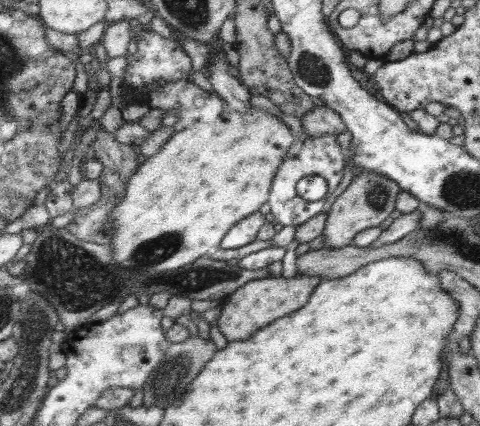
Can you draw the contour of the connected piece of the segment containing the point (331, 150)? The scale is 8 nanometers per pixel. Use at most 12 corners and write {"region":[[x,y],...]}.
{"region":[[337,135],[295,140],[267,201],[283,227],[321,214],[326,198],[298,196],[300,178],[322,176],[330,194],[344,175]]}

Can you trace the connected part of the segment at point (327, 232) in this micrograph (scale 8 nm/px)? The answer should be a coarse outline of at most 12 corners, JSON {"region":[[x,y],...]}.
{"region":[[373,173],[354,176],[327,214],[325,247],[348,247],[380,227],[401,189]]}

